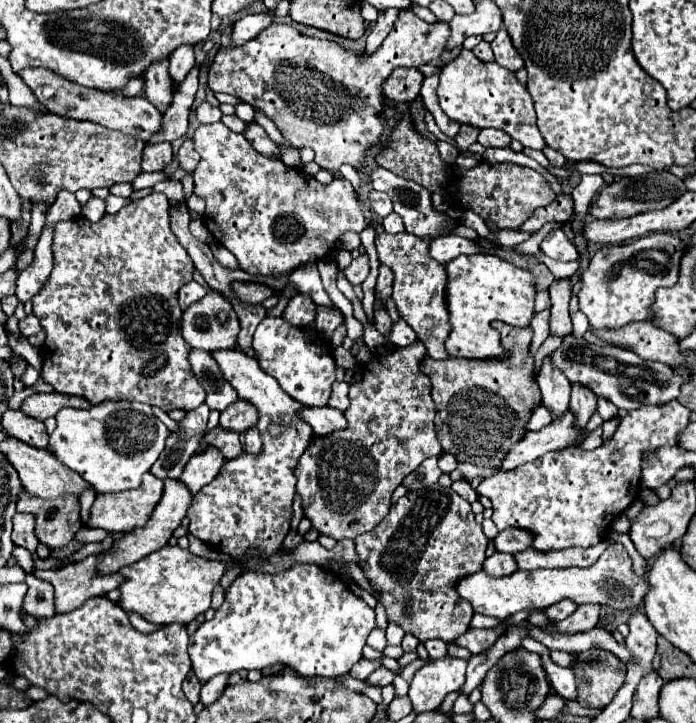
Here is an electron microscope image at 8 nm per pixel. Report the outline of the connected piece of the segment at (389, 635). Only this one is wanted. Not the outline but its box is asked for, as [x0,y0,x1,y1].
[386,621,404,645]

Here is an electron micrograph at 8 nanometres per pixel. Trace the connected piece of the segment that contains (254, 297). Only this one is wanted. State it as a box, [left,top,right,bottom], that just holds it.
[232,281,274,305]

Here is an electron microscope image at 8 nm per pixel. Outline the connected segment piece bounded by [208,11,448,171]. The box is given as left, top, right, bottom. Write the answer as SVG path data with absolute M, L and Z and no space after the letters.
M400 11L398 21L392 31L372 57L356 57L354 53L342 49L334 41L320 41L314 37L300 35L294 27L284 23L272 23L256 39L242 47L220 47L214 65L208 71L208 87L214 93L228 93L248 103L256 111L262 111L270 121L276 123L280 133L298 149L310 147L316 151L316 163L328 171L336 171L342 163L360 165L366 151L378 143L384 129L380 119L382 111L382 81L396 67L420 67L438 59L444 51L444 41L448 41L446 23L426 23L412 11Z

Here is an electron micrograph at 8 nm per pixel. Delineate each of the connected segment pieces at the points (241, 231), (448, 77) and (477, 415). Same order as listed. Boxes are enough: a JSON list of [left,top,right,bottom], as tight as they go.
[[192,123,380,277],[436,49,546,149],[420,321,540,481]]

